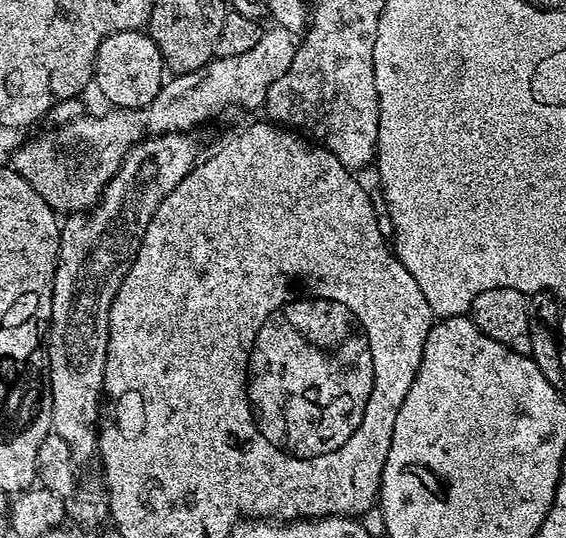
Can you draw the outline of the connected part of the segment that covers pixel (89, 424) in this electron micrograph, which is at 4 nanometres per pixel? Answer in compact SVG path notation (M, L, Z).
M191 132L157 133L139 141L124 157L120 170L104 188L96 207L86 213L71 214L60 230L60 264L54 279L52 319L48 326L46 352L52 384L52 432L62 435L66 447L70 447L72 452L72 460L77 463L88 461L91 457L93 460L98 453L110 305L114 303L114 295L118 295L118 287L122 287L122 279L126 279L138 255L138 247L146 235L146 227L150 227L154 219L154 211L158 211L166 195L170 195L170 191L174 191L174 187L178 187L178 183L182 183L182 179L186 179L186 175L190 175L190 171L198 164L196 141L192 136Z

